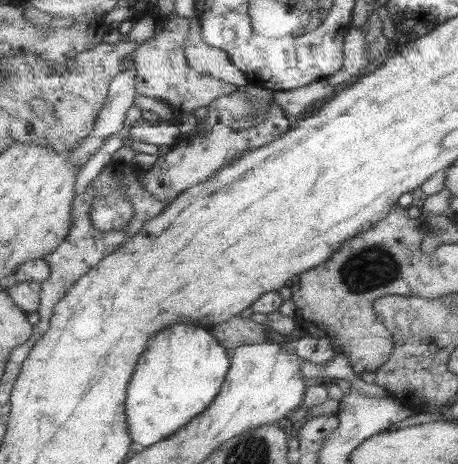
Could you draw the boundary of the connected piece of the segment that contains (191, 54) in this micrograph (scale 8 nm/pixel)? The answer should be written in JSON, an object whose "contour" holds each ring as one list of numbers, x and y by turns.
{"contour":[[196,17,190,21,191,30,184,46,189,66,237,88,247,87,247,75,232,63,227,52,205,42,202,20]]}

